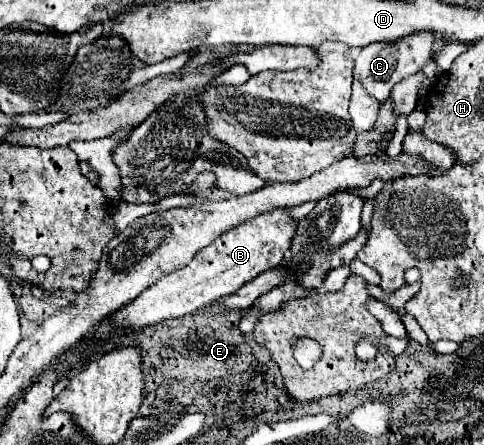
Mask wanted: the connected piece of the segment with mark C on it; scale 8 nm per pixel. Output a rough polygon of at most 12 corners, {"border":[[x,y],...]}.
{"border":[[434,33],[374,43],[360,51],[354,73],[384,103],[392,87],[426,71]]}

